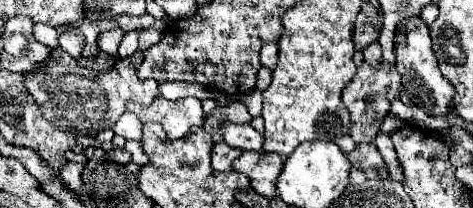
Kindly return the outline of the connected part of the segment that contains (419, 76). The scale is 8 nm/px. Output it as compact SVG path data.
M421 17L405 19L397 23L395 31L395 57L397 57L397 71L401 75L401 83L411 99L413 105L421 107L425 113L431 115L445 115L451 109L451 99L455 95L455 89L451 83L441 75L437 67L437 59L433 55L432 40L430 37L429 27Z

